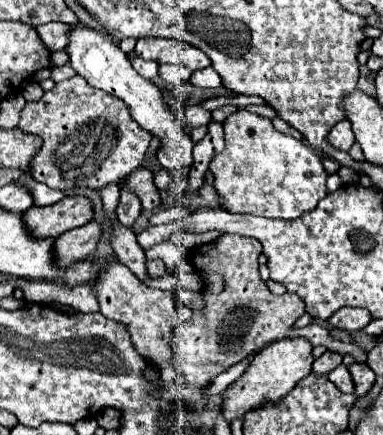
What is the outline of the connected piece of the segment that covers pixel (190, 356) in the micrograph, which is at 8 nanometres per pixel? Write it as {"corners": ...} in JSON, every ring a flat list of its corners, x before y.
{"corners":[[222,234,216,240,194,248,194,254,188,254,190,264,200,274,220,274,224,276,222,292,212,292,206,286,202,288,204,308,192,310,192,318,176,328,174,334,174,360,176,370,184,376,184,384,162,384,160,398,168,402,180,402,194,414,202,414,208,402,210,382,238,364,244,358,250,358,264,346,278,342,282,338,306,338,312,346,324,346,338,354,352,354,354,360,366,362,366,354,356,344,336,342,328,330,316,322,310,322,306,328,294,328,296,320,306,312,304,302,296,294,276,296,268,290,264,281,269,280,269,268,266,264,259,266,258,256,262,246,256,238,242,238,238,234]]}

